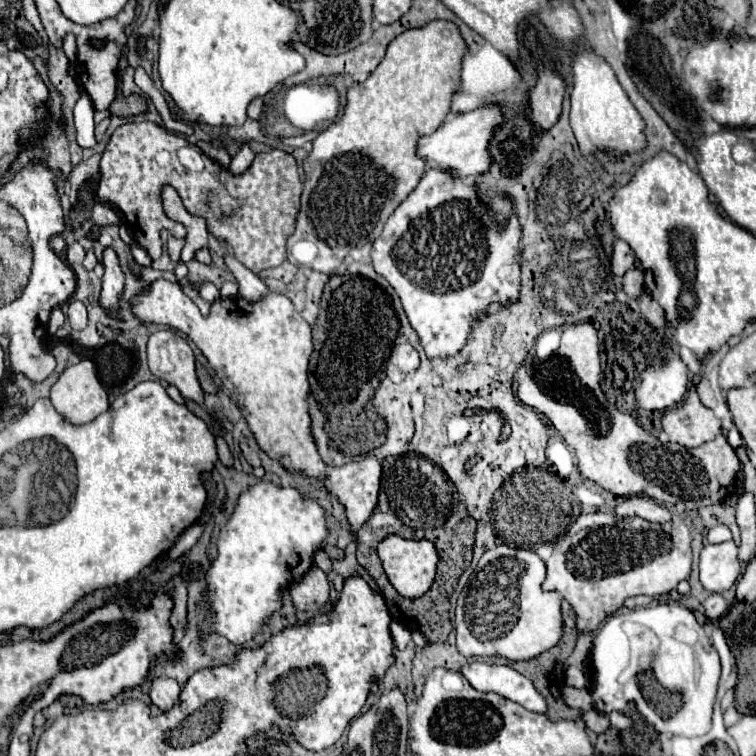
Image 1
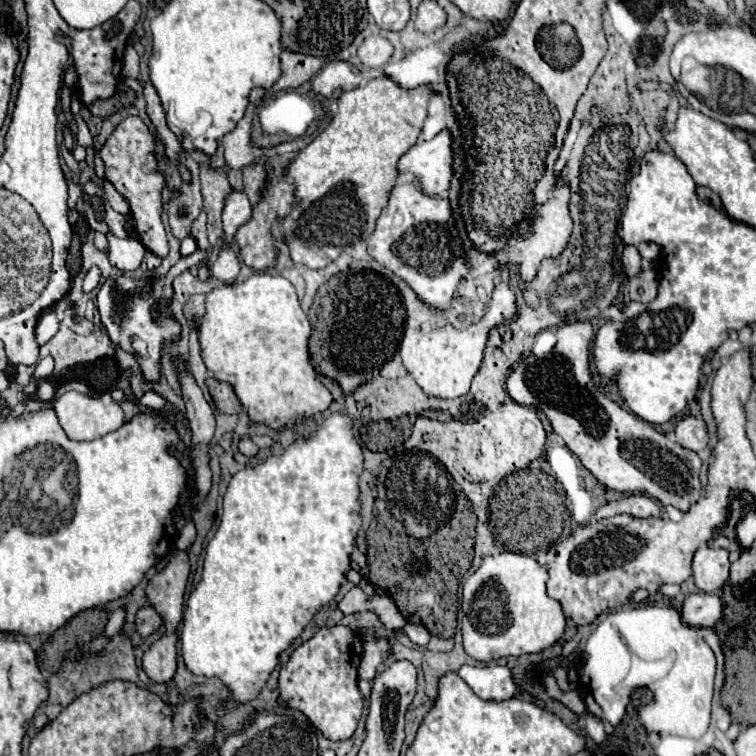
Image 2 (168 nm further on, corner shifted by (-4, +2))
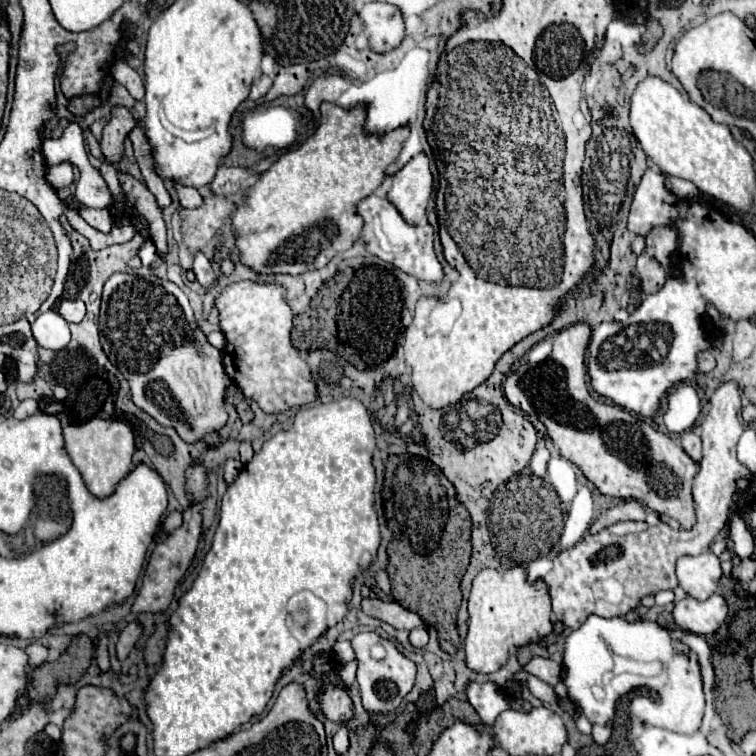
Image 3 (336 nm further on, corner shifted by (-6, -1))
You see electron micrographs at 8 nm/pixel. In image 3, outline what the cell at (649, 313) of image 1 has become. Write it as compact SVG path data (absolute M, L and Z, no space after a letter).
M642 254L638 256L638 264L636 264L636 272L640 276L640 290L644 294L654 294L664 286L666 280L666 270L662 264L658 264L658 260Z

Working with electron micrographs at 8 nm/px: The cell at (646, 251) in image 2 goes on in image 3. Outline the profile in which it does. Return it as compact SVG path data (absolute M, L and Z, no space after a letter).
M654 228L646 236L646 254L668 266L672 252L678 248L678 232L674 228Z

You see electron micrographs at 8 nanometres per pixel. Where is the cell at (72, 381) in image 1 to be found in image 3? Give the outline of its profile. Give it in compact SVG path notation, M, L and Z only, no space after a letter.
M90 418L82 424L74 424L70 420L64 422L64 440L66 450L74 462L74 466L84 476L90 492L94 496L108 496L114 492L114 486L130 472L132 466L132 454L134 454L134 434L132 428L120 420L120 418Z

